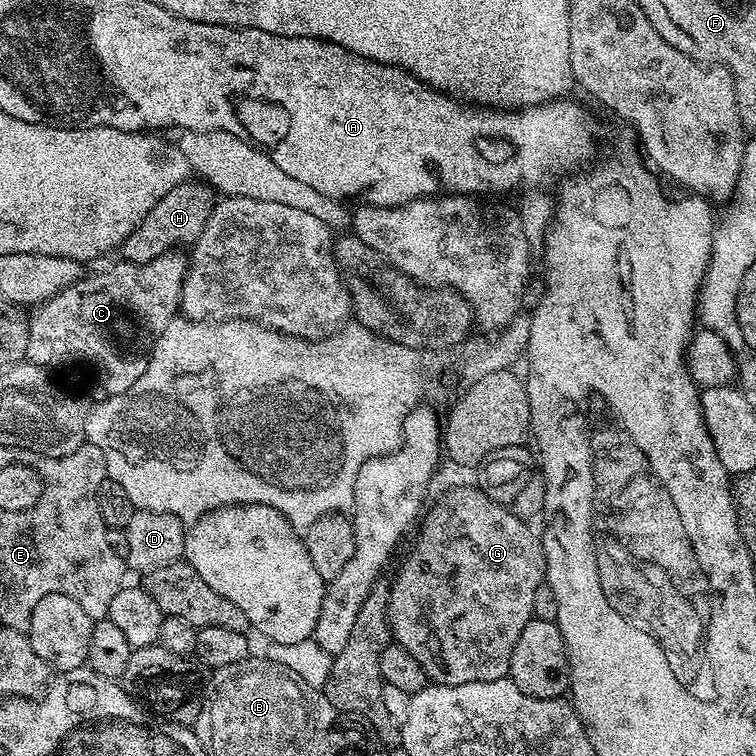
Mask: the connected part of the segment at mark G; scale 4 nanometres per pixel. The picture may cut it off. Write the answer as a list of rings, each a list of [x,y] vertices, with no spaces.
[[[460,484],[457,488],[450,489],[432,509],[429,507],[423,513],[418,524],[420,533],[417,534],[416,541],[413,542],[412,549],[408,552],[408,557],[401,562],[396,577],[390,580],[388,590],[388,631],[391,639],[400,645],[402,650],[406,650],[408,654],[413,656],[414,661],[418,662],[431,683],[445,684],[446,686],[462,686],[466,682],[494,682],[495,680],[503,680],[508,676],[508,667],[510,666],[510,658],[514,654],[514,645],[518,643],[518,637],[521,636],[522,630],[526,630],[528,623],[534,619],[532,615],[534,593],[538,591],[538,586],[545,583],[546,580],[544,545],[541,537],[537,533],[535,536],[528,529],[531,527],[513,514],[511,507],[494,502],[479,486],[469,484]]]

